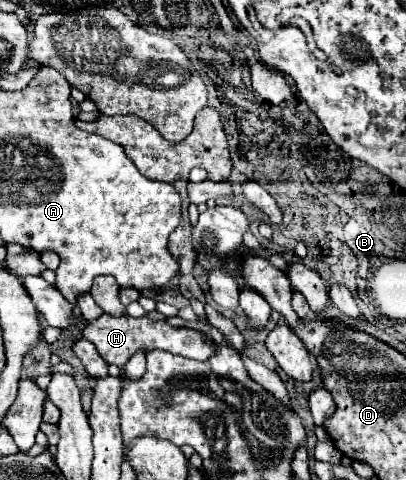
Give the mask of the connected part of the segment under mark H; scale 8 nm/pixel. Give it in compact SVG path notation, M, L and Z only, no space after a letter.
M102 314L98 320L94 320L94 322L90 322L86 326L82 336L96 346L98 354L108 364L116 364L120 368L140 348L148 348L148 350L160 348L160 350L166 350L166 352L172 352L172 354L180 354L180 356L186 356L186 358L194 358L194 360L200 360L200 362L204 362L212 354L216 354L216 348L198 330L176 328L176 326L166 324L166 322L156 322L156 320L150 320L150 318L132 318L128 314L122 314L118 318L114 318L110 314Z

